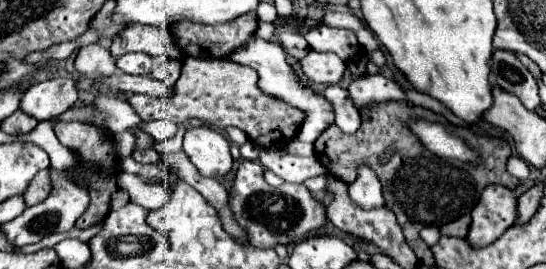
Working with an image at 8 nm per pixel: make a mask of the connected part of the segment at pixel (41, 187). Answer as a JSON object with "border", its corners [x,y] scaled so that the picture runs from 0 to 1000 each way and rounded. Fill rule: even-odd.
{"border":[[[88,632],[81,639],[70,639],[59,669],[59,684],[48,699],[44,714],[44,751],[48,766],[59,766],[62,751],[77,751],[88,736],[88,714],[92,714],[92,677],[88,677]]]}

